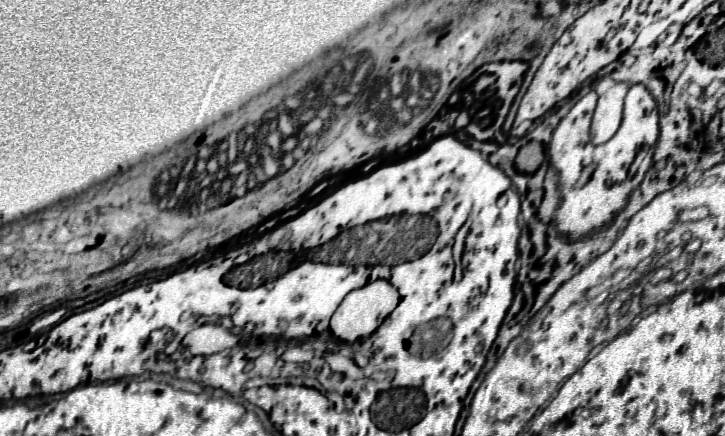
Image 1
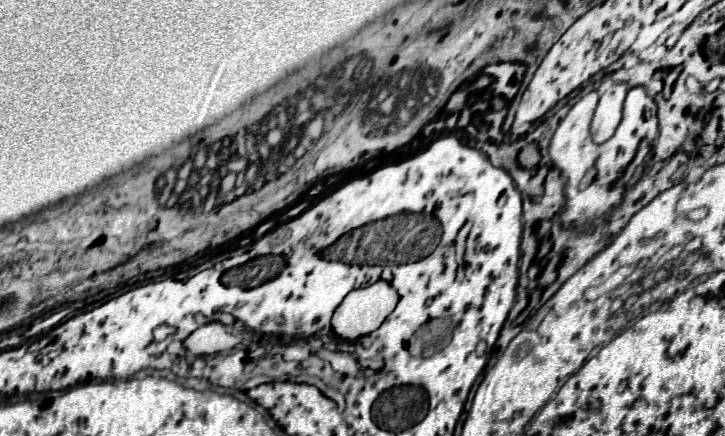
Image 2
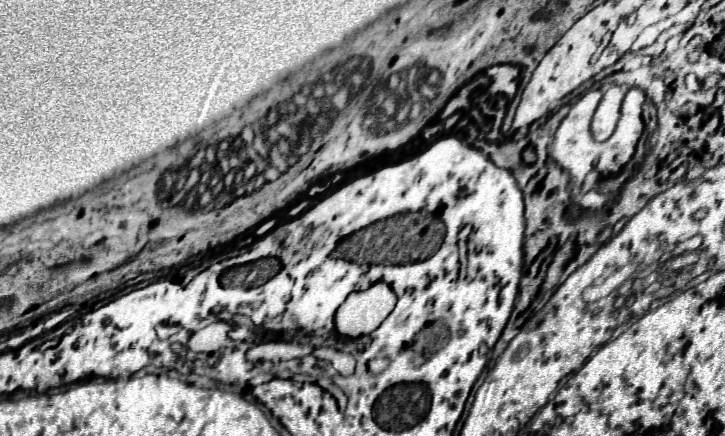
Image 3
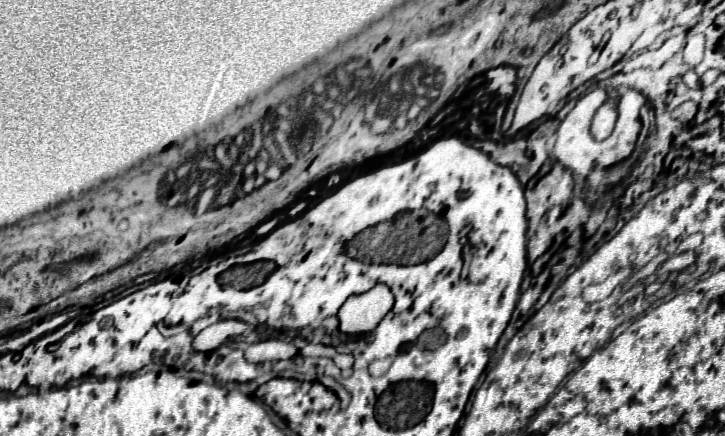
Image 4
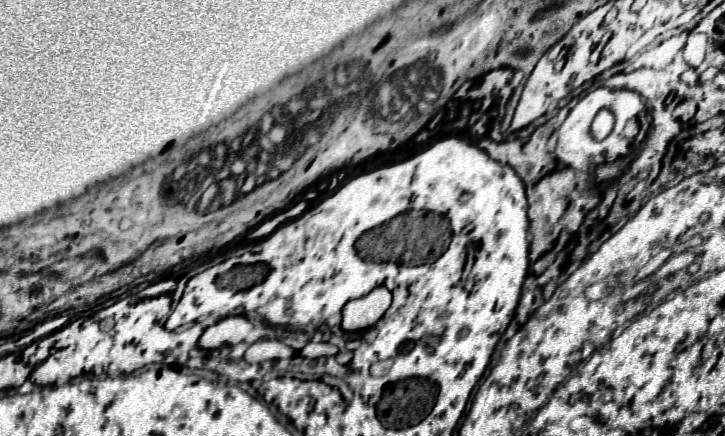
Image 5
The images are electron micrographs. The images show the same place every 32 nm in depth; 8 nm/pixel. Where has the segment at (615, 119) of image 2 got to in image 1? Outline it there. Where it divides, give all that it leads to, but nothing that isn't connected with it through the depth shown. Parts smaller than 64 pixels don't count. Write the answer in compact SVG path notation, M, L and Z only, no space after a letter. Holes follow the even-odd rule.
M616 82L608 92L598 98L598 106L592 118L592 142L604 144L608 142L620 128L622 120L622 104L626 90L630 86L626 82Z

